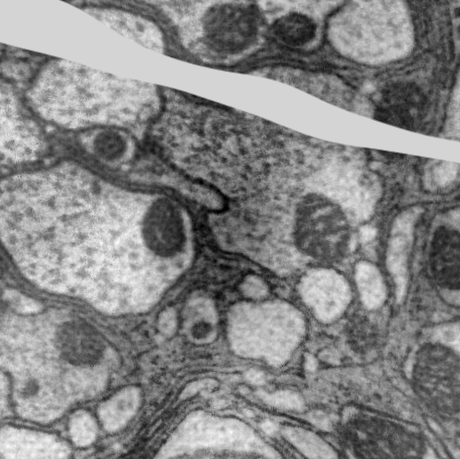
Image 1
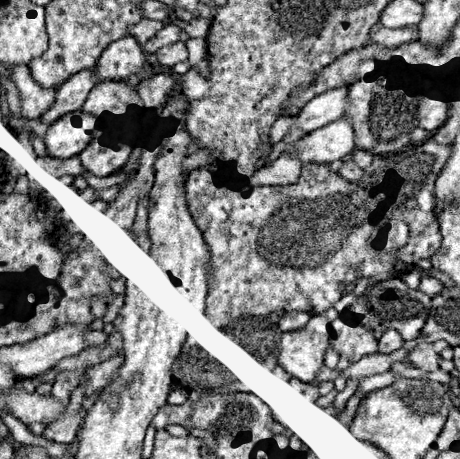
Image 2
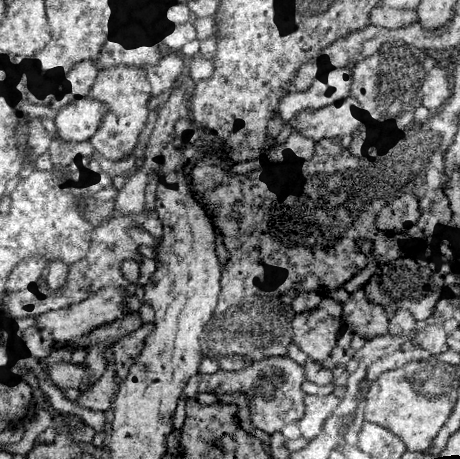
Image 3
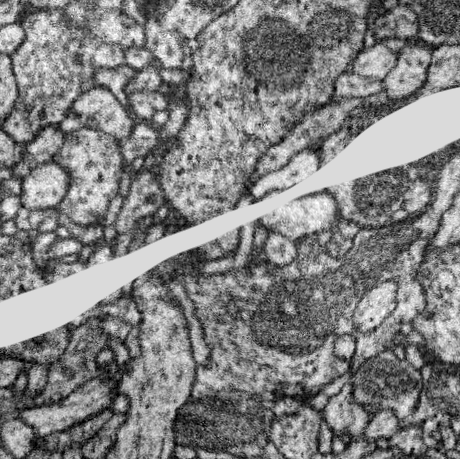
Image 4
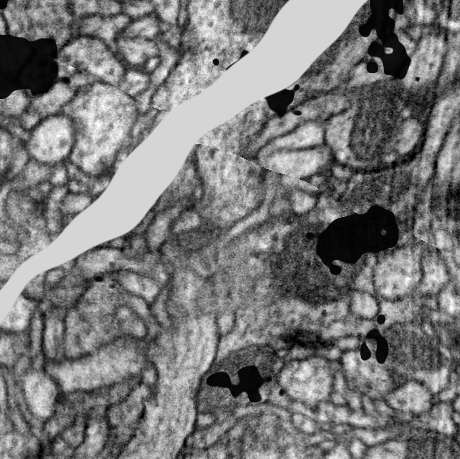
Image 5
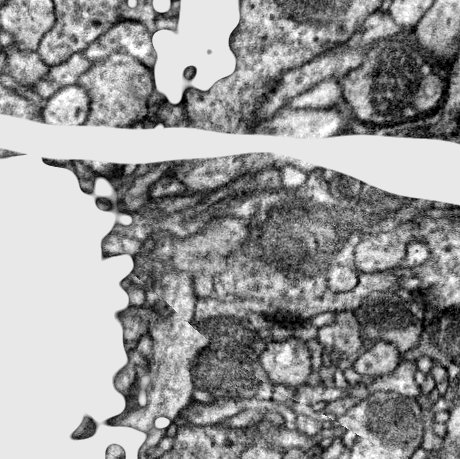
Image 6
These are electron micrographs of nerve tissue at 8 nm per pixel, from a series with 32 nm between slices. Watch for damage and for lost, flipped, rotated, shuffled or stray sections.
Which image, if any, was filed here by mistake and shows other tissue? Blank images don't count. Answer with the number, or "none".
1

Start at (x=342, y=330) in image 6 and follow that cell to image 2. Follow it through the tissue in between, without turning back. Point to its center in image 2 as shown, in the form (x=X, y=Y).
(x=351, y=341)

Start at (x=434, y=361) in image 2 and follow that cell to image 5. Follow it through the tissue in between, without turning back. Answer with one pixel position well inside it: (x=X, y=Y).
(x=440, y=420)

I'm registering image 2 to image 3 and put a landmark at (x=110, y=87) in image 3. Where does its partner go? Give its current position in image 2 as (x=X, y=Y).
(x=103, y=101)

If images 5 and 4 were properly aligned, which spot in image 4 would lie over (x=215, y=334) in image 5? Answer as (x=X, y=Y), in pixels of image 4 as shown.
(x=190, y=367)

